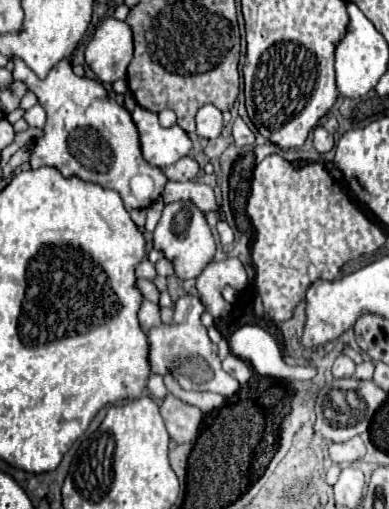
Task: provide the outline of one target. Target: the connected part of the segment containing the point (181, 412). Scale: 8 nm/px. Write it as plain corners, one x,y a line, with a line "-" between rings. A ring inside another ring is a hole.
168,394
160,406
160,414
172,440
176,440
178,444
194,442
194,436
198,434
198,426
202,420
202,412
196,406
190,406
178,400
176,396

